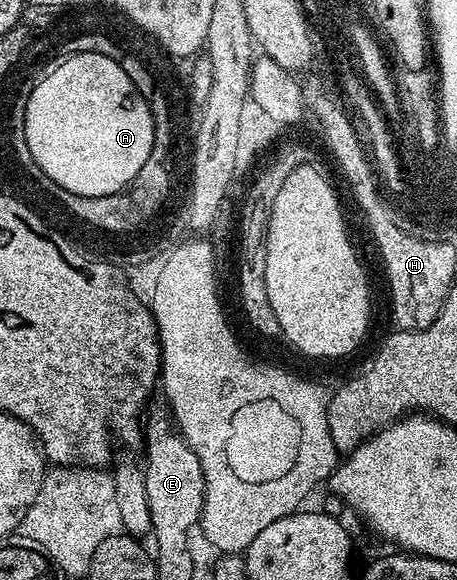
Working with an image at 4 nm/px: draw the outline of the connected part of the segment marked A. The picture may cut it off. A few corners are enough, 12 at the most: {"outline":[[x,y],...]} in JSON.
{"outline":[[108,53],[70,54],[26,106],[27,147],[67,192],[126,189],[146,95]]}

